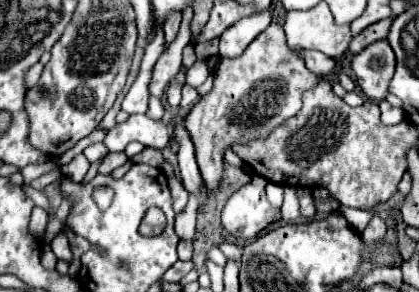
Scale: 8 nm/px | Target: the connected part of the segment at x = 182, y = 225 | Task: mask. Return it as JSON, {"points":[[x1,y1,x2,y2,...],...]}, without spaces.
{"points":[[205,184,202,185,201,195,189,194,188,207,182,215,176,215,176,233,180,239,192,239,194,237,194,225,196,225,197,210,207,198,209,192]]}

